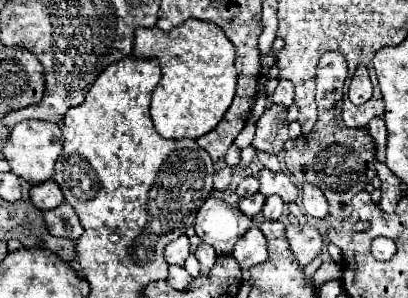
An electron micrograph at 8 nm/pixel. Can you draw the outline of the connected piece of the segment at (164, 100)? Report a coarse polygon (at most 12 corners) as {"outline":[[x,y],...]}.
{"outline":[[216,24],[136,28],[156,58],[160,136],[200,138],[236,92],[234,46]]}

